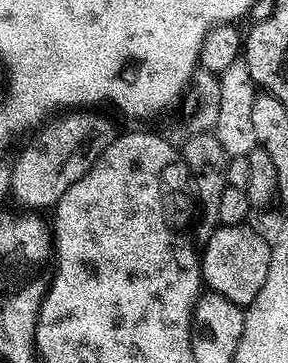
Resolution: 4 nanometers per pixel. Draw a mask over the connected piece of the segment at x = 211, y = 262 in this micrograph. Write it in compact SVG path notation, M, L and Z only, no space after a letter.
M251 224L242 225L222 225L214 231L214 235L210 235L210 243L202 246L200 253L200 276L203 284L207 286L211 292L222 295L226 299L230 299L235 305L246 307L254 299L254 295L258 295L258 291L262 291L262 283L266 283L266 271L270 271L270 255L272 247L269 238L264 238L256 229L251 229Z

